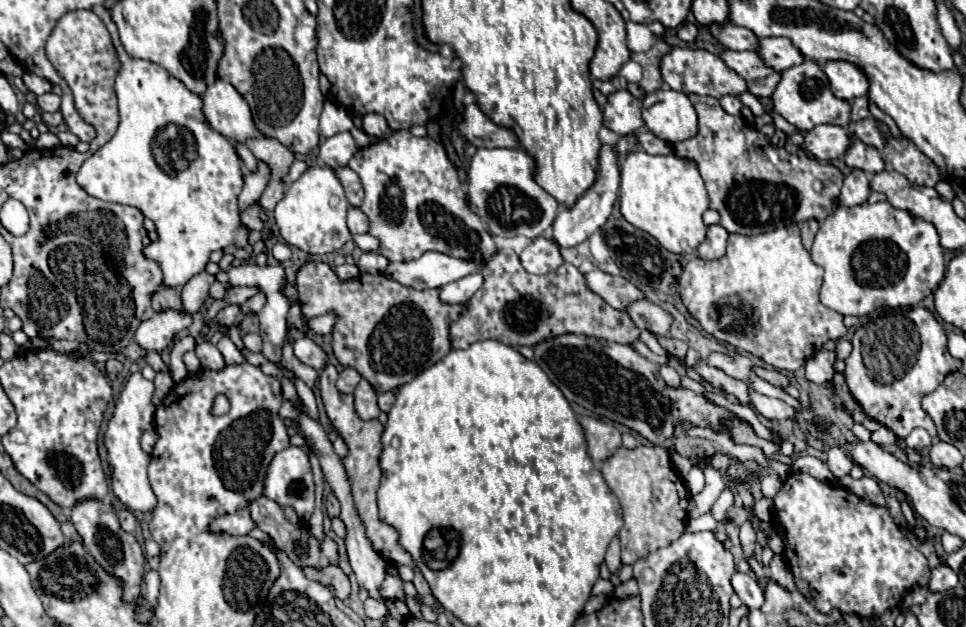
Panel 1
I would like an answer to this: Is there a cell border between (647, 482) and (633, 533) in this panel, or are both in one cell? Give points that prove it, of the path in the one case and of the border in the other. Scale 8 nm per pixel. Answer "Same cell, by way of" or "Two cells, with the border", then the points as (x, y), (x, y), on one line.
Same cell, by way of (639, 519)

